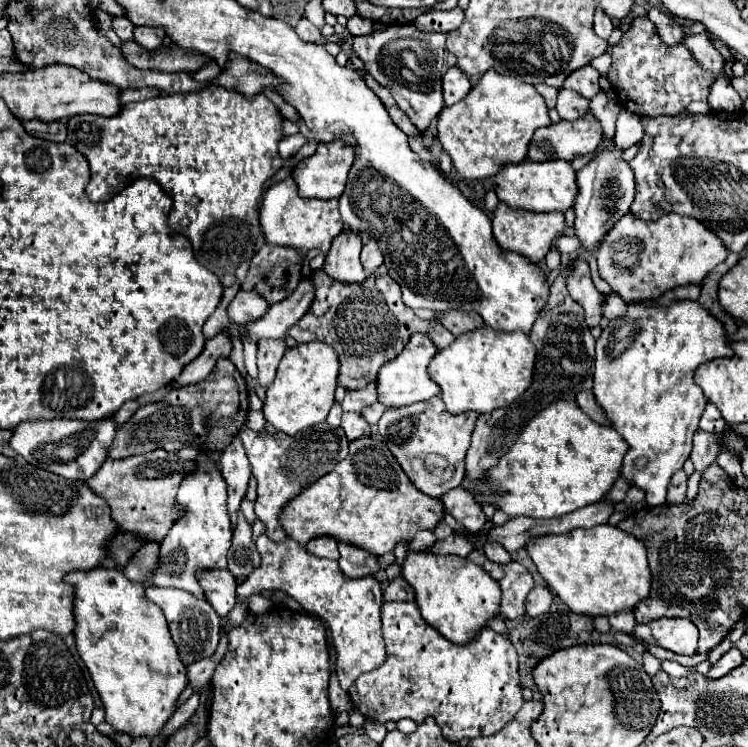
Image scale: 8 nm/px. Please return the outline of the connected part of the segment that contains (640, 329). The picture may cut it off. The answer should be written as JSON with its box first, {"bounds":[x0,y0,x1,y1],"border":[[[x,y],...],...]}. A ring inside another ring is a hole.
{"bounds":[594,299,732,505],"border":[[[684,299],[684,301],[674,301],[674,303],[670,303],[668,307],[662,307],[662,305],[636,305],[636,303],[632,303],[632,305],[628,305],[628,311],[626,311],[626,315],[622,315],[622,319],[616,319],[616,321],[610,321],[608,323],[608,327],[604,327],[602,329],[602,335],[596,339],[596,367],[594,367],[594,395],[596,395],[596,401],[598,401],[598,405],[604,409],[604,413],[612,419],[612,423],[614,423],[614,429],[618,429],[618,433],[628,441],[628,445],[630,445],[630,449],[628,449],[628,453],[626,453],[626,457],[624,457],[624,465],[622,465],[622,477],[626,477],[632,485],[636,485],[636,487],[640,487],[644,493],[646,493],[646,503],[648,505],[662,505],[662,503],[666,503],[666,487],[668,487],[668,481],[670,481],[670,477],[672,477],[672,473],[676,473],[676,471],[680,471],[682,469],[682,465],[684,465],[684,461],[688,459],[688,455],[690,455],[690,449],[692,449],[692,435],[694,435],[694,431],[698,429],[698,421],[700,421],[700,417],[702,417],[702,413],[704,413],[704,407],[706,407],[706,397],[704,397],[704,393],[702,393],[702,389],[694,383],[694,379],[692,379],[692,375],[694,375],[694,369],[698,367],[698,365],[702,365],[704,361],[708,361],[708,359],[716,359],[716,357],[728,357],[728,355],[732,355],[732,349],[728,347],[728,333],[726,333],[726,329],[724,329],[724,325],[716,319],[716,317],[712,317],[710,315],[710,311],[706,311],[698,301],[688,301],[688,299]],[[638,459],[646,459],[646,467],[642,467],[642,469],[638,469],[636,467],[636,461]]]}

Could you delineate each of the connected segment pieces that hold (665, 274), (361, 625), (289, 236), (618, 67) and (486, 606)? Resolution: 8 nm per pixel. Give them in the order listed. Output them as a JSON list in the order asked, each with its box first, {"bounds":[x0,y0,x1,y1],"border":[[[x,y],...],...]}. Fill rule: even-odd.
[{"bounds":[596,213,726,303],"border":[[[626,213],[604,235],[596,253],[600,277],[626,303],[656,301],[666,291],[686,283],[700,283],[716,265],[726,259],[724,243],[708,231],[700,221],[678,213],[668,213],[656,221],[640,221]]]},{"bounds":[228,535,386,691],"border":[[[260,535],[256,541],[256,547],[260,551],[262,563],[258,569],[254,569],[246,577],[246,581],[238,585],[238,591],[236,591],[238,601],[236,601],[236,607],[228,615],[232,625],[240,625],[246,619],[250,595],[258,595],[264,589],[284,591],[294,601],[298,601],[304,611],[318,615],[320,619],[328,623],[332,631],[332,641],[338,653],[336,671],[338,671],[342,689],[348,691],[350,685],[362,673],[374,671],[386,661],[384,639],[382,639],[382,629],[380,629],[380,607],[384,603],[382,587],[374,577],[360,577],[360,579],[344,577],[344,573],[336,569],[336,561],[310,555],[294,539],[284,541],[284,545],[276,545],[274,541],[268,541],[268,537]]]},{"bounds":[260,179,344,255],"border":[[[284,179],[280,183],[274,183],[262,199],[260,207],[260,223],[264,231],[264,239],[270,245],[282,245],[282,247],[294,247],[300,255],[306,255],[308,251],[316,249],[324,255],[330,249],[332,239],[342,231],[344,223],[338,213],[338,199],[302,199],[298,195],[294,179]]]},{"bounds":[608,17,714,117],"border":[[[636,17],[620,43],[612,47],[612,67],[608,79],[618,95],[636,109],[640,117],[676,115],[688,107],[690,101],[706,101],[714,83],[710,73],[700,69],[700,63],[686,47],[670,47],[660,41],[656,25],[648,17]],[[630,97],[630,99],[628,99]]]},{"bounds":[402,553,500,645],"border":[[[410,553],[402,567],[402,577],[416,591],[416,605],[422,617],[440,631],[448,641],[466,645],[472,641],[482,627],[500,615],[500,585],[476,563],[458,555],[432,555],[432,553]]]}]

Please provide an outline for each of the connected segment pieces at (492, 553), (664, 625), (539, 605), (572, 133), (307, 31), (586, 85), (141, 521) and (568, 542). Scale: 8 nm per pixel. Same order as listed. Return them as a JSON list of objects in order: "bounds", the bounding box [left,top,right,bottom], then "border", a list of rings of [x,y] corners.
[{"bounds":[482,545,512,563],"border":[[[484,545],[484,549],[482,549],[486,555],[488,555],[488,559],[490,561],[494,561],[494,563],[510,563],[512,559],[510,559],[510,553],[506,551],[506,549],[500,549],[500,545]]]},{"bounds":[634,617,698,655],"border":[[[672,617],[654,619],[644,625],[634,627],[634,635],[646,643],[660,645],[680,655],[694,655],[698,649],[698,629],[692,621]]]},{"bounds":[526,587,552,617],"border":[[[534,587],[526,597],[526,617],[538,617],[550,609],[552,593],[548,587]]]},{"bounds":[526,113,602,161],"border":[[[588,113],[580,121],[560,121],[552,123],[544,129],[538,129],[530,141],[530,149],[526,159],[530,161],[552,161],[566,159],[592,153],[602,141],[600,123]]]},{"bounds":[296,19,322,43],"border":[[[300,19],[300,23],[296,25],[296,33],[306,41],[306,43],[322,43],[322,33],[320,29],[316,29],[308,19]]]},{"bounds":[564,65,600,99],"border":[[[586,65],[582,69],[576,69],[576,73],[568,75],[568,79],[564,81],[564,87],[572,89],[572,91],[576,91],[580,95],[584,95],[586,99],[592,99],[600,91],[598,73],[590,65]]]},{"bounds":[88,449,192,541],"border":[[[156,449],[120,461],[106,459],[96,477],[88,481],[88,485],[108,501],[112,509],[112,519],[122,531],[136,531],[144,539],[162,541],[170,527],[184,515],[184,507],[178,505],[176,493],[186,473],[190,473],[192,469],[192,461],[184,461],[176,453]]]},{"bounds":[526,523,650,617],"border":[[[610,523],[592,529],[572,529],[562,535],[532,537],[526,551],[548,587],[576,613],[608,617],[622,609],[634,609],[650,593],[650,569],[642,541]]]}]

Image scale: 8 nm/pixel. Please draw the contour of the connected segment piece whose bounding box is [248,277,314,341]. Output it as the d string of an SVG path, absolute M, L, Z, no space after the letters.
M302 277L296 291L292 291L286 299L282 299L278 303L272 303L268 313L260 321L254 321L252 325L248 325L250 337L254 341L264 339L264 337L282 339L286 335L286 331L304 317L312 299L314 299L312 279Z

